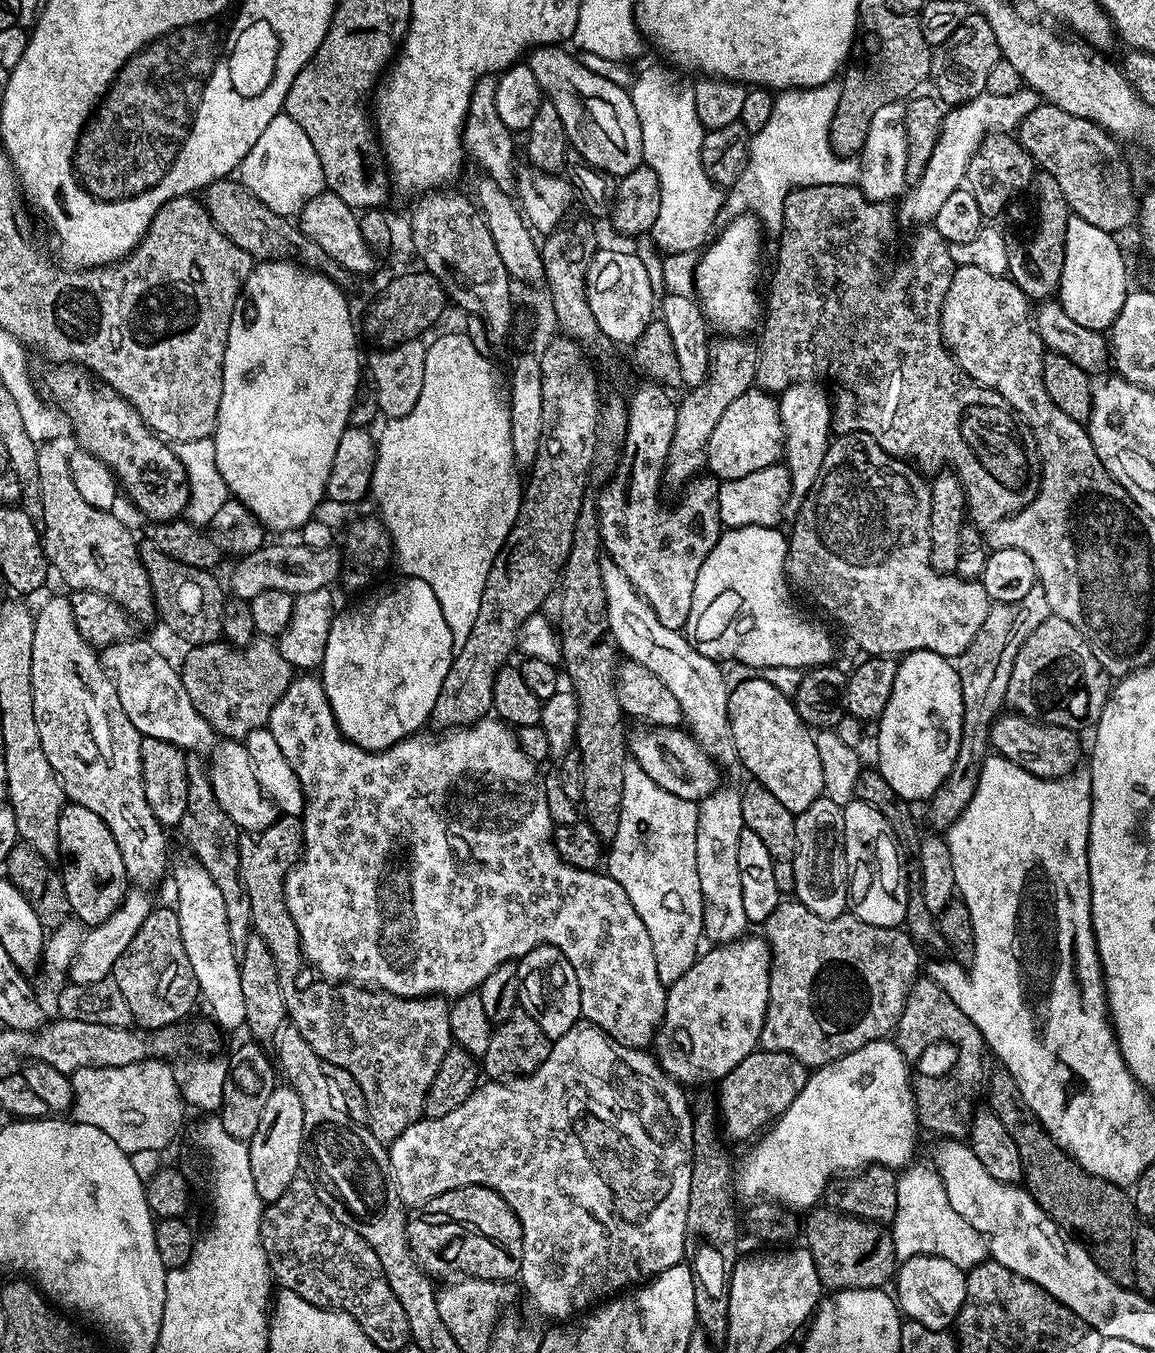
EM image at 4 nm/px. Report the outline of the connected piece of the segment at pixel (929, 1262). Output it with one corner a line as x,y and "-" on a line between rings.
915,1256
899,1265
894,1277
894,1299
903,1315
910,1320
922,1322
930,1330
939,1332
951,1329
960,1315
968,1278
965,1269
946,1262
946,1258
937,1256

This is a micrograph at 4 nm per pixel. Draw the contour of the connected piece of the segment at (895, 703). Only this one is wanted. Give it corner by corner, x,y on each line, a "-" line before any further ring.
925,648
907,653
896,665
894,690
876,732
878,771
890,782
890,790
909,802
933,797
958,757
962,726
962,682
957,665

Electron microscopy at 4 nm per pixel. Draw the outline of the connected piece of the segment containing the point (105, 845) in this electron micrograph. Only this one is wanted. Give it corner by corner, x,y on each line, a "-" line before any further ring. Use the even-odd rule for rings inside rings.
68,802
58,818
58,838
60,856
68,863
62,868
62,875
66,898
72,907
71,915
84,926
106,922
110,914
120,909
130,887
128,871
122,862
122,850
118,850
118,842
114,842
110,826
106,826
106,822
102,822
94,810

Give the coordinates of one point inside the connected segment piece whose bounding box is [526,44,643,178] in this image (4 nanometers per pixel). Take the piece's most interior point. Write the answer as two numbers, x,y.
599,115

